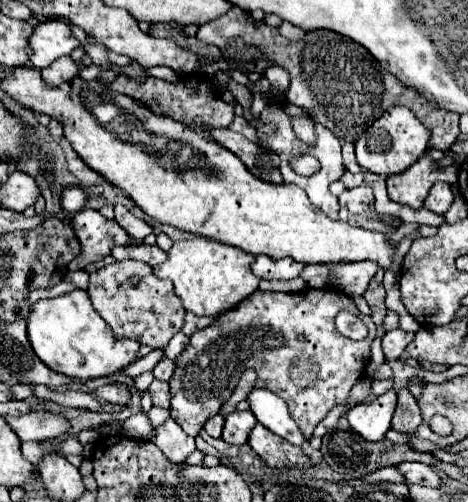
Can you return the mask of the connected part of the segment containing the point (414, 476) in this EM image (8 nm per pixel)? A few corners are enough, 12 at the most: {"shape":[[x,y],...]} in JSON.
{"shape":[[427,464],[397,466],[409,484],[441,486],[441,476]]}

